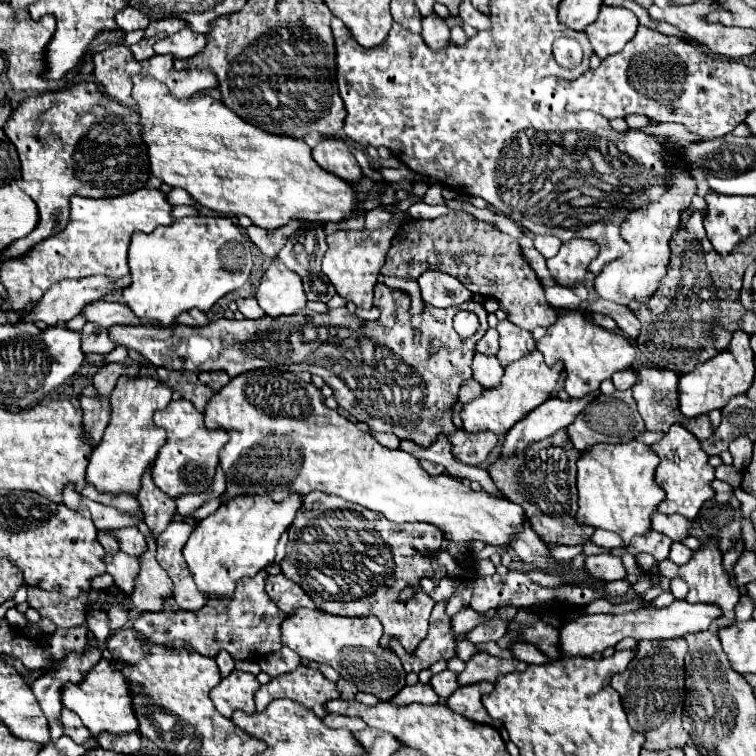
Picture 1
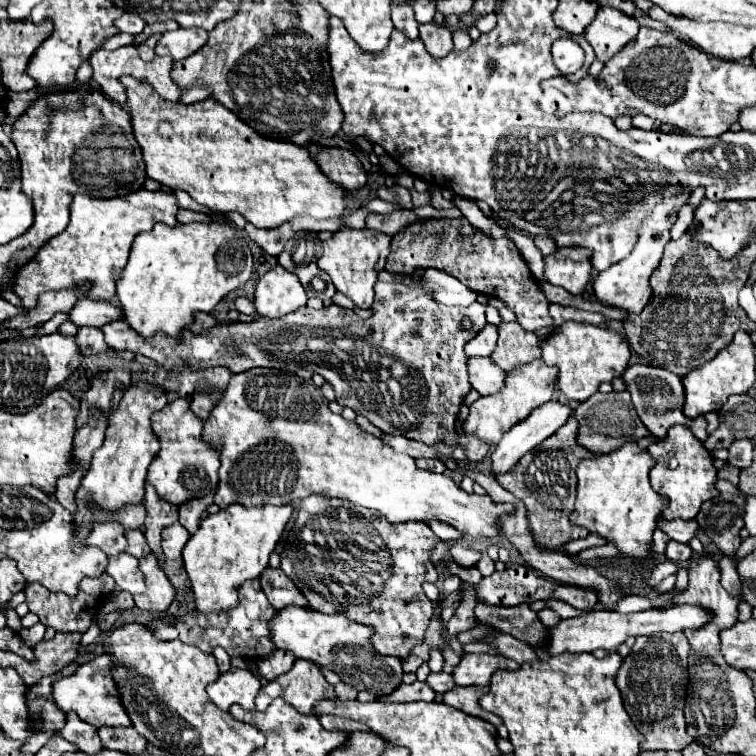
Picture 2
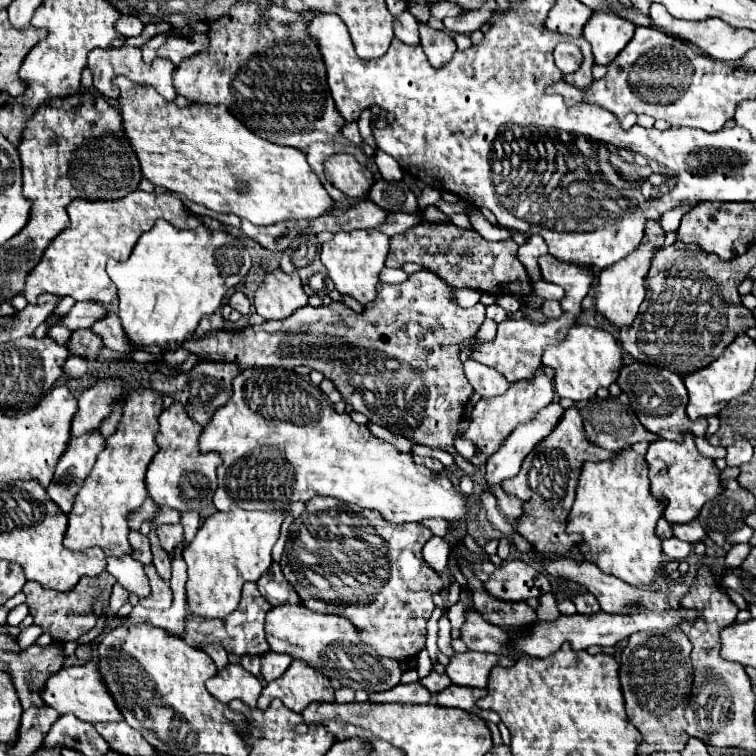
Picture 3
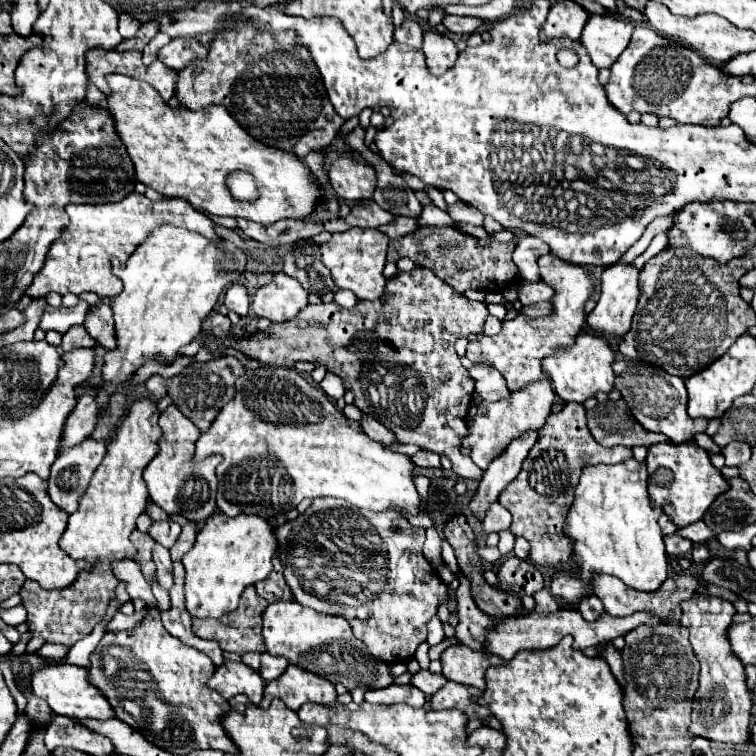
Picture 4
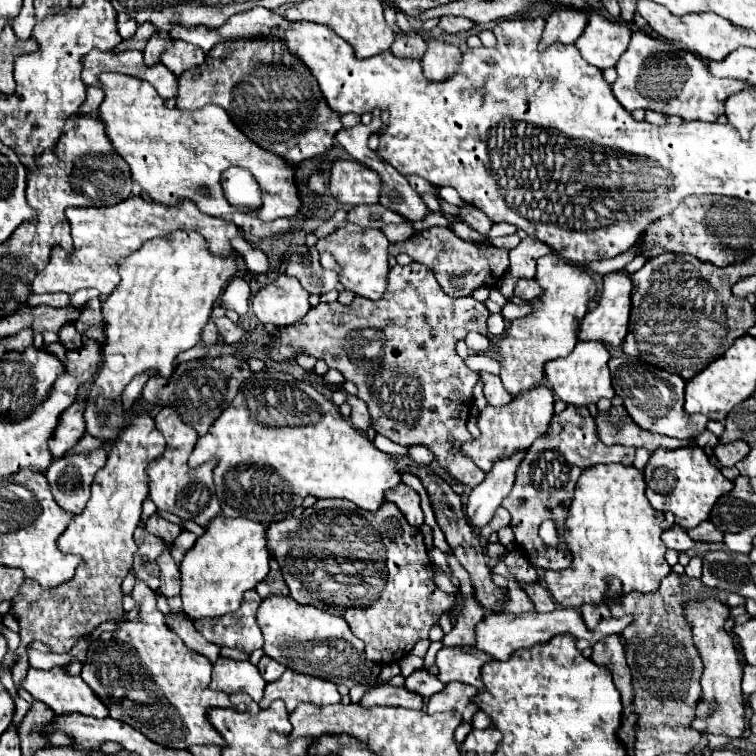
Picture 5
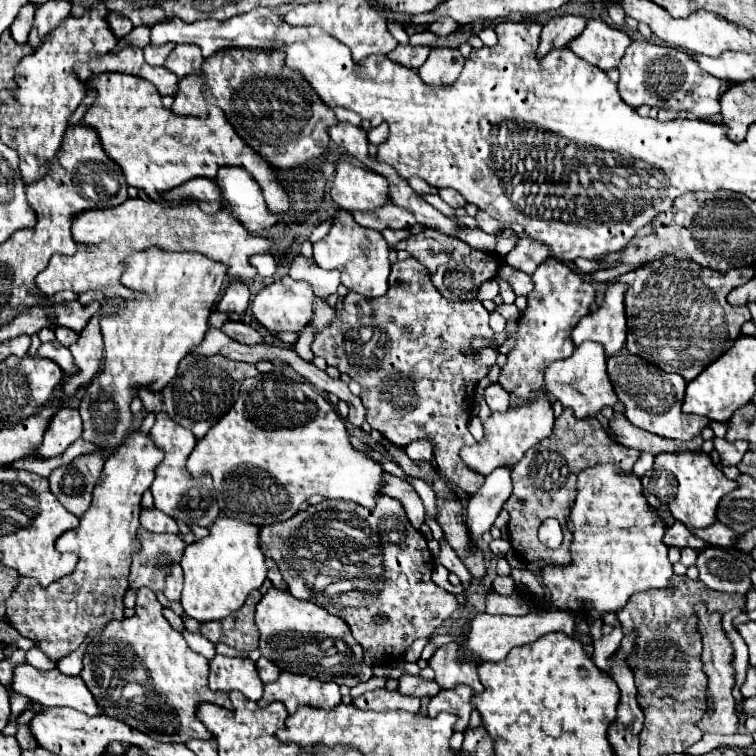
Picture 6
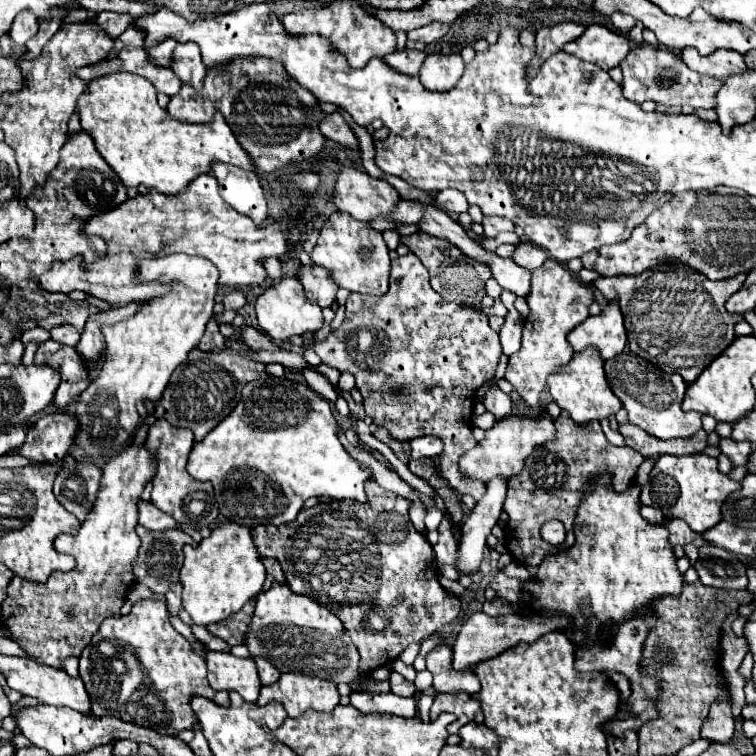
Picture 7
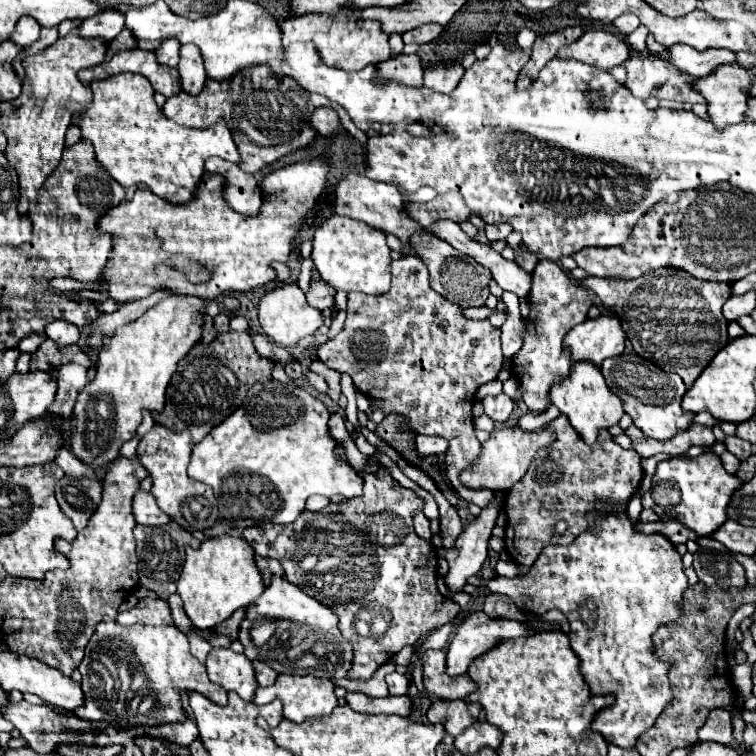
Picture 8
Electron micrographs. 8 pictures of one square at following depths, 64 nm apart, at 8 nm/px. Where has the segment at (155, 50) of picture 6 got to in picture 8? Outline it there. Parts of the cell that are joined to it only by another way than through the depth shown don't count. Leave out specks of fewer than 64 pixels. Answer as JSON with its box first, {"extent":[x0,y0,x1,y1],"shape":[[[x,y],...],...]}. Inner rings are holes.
{"extent":[154,38,180,68],"shape":[[[172,38],[164,40],[164,44],[154,52],[156,60],[160,60],[160,64],[164,64],[164,66],[176,68],[176,64],[178,64],[178,48],[180,48],[178,40],[172,40]]]}

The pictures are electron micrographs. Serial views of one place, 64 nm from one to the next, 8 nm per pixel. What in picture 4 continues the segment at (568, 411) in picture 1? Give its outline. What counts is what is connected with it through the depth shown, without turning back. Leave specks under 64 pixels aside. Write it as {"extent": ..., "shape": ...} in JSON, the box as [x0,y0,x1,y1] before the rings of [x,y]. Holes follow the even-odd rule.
{"extent":[470,432,538,518],"shape":[[[524,432],[522,436],[514,438],[512,444],[508,444],[508,448],[486,468],[478,492],[470,502],[470,510],[478,518],[486,516],[488,506],[496,502],[500,492],[506,488],[506,484],[512,482],[514,476],[518,476],[522,462],[528,456],[530,448],[536,444],[536,440],[538,440],[538,432]]]}

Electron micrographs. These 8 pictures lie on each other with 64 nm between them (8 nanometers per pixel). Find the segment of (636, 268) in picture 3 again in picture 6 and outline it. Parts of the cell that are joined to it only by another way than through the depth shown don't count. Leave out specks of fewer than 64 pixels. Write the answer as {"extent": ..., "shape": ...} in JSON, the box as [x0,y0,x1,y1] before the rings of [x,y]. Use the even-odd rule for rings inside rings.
{"extent":[572,282,626,356],"shape":[[[612,282],[606,288],[604,302],[596,312],[590,312],[580,320],[572,332],[572,340],[580,346],[586,340],[604,346],[606,356],[614,356],[626,342],[626,312],[624,312],[624,282]]]}

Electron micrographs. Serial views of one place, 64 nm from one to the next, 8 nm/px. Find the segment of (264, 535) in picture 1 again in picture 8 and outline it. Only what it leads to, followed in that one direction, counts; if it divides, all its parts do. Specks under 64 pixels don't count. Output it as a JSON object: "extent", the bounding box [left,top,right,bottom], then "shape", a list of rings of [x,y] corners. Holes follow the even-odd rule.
{"extent":[178,528,264,630],"shape":[[[232,528],[228,534],[208,538],[200,544],[198,550],[186,546],[186,560],[182,566],[180,580],[178,580],[178,594],[184,602],[184,610],[186,610],[188,618],[192,620],[194,628],[204,630],[204,628],[212,628],[212,626],[224,622],[228,616],[234,614],[234,610],[252,604],[262,592],[264,592],[264,580],[262,580],[260,568],[256,566],[256,560],[254,560],[254,548],[244,540],[242,530]]]}

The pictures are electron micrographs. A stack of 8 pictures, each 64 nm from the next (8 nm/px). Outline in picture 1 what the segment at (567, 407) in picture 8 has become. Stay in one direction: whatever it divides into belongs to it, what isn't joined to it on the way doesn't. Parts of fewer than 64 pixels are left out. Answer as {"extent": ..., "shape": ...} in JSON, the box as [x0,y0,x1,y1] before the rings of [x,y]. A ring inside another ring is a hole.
{"extent":[536,310,636,398],"shape":[[[564,310],[558,320],[546,330],[546,336],[538,340],[536,348],[544,354],[546,362],[562,362],[566,370],[564,388],[570,398],[580,398],[600,388],[600,382],[612,378],[614,372],[626,370],[636,360],[634,344],[620,332],[604,330],[586,316],[586,310]]]}

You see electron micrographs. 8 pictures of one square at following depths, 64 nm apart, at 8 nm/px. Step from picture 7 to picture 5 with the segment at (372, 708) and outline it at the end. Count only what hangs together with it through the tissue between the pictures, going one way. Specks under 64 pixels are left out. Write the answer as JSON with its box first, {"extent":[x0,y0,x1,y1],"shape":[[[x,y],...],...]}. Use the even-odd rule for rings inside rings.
{"extent":[360,684,424,710],"shape":[[[382,684],[382,686],[368,688],[368,692],[360,700],[360,704],[364,704],[366,708],[370,708],[370,706],[404,706],[404,708],[412,708],[412,710],[422,710],[424,698],[406,688],[394,688],[390,684]]]}

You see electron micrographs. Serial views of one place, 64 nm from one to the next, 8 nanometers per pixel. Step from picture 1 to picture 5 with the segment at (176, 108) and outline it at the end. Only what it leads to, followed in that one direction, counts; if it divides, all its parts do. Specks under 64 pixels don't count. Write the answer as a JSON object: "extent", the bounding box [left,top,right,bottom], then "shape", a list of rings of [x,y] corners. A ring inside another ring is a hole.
{"extent":[98,73,302,222],"shape":[[[102,73],[100,82],[106,98],[100,104],[98,114],[106,122],[114,148],[130,164],[132,178],[154,202],[168,204],[172,196],[188,198],[202,213],[230,220],[236,206],[224,198],[220,176],[226,168],[240,166],[250,170],[262,188],[262,206],[254,210],[260,220],[272,222],[276,218],[292,218],[298,214],[302,198],[296,184],[296,166],[288,160],[280,160],[278,154],[260,148],[242,134],[224,108],[208,104],[198,110],[194,118],[194,112],[166,108],[152,84],[144,84],[132,76]]]}

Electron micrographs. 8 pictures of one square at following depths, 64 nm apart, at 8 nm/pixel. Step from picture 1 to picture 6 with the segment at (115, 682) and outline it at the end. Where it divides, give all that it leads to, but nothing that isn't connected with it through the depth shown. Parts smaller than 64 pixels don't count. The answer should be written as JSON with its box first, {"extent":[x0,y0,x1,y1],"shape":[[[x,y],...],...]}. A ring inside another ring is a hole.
{"extent":[12,664,102,716],"shape":[[[20,664],[20,666],[14,668],[12,686],[14,686],[14,690],[18,694],[28,696],[30,700],[34,700],[34,702],[38,702],[42,706],[68,706],[68,708],[74,708],[74,710],[84,712],[88,716],[100,716],[102,714],[100,706],[96,704],[92,692],[86,688],[84,680],[80,676],[76,676],[76,678],[66,676],[58,668],[54,668],[54,670],[36,670],[30,664]]]}

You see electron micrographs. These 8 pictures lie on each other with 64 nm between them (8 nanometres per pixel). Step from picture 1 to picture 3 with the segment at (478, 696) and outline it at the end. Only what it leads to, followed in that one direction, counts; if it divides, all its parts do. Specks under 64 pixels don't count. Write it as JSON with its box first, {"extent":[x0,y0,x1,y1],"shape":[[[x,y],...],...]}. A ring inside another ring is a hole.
{"extent":[436,686,480,714],"shape":[[[448,686],[444,692],[436,694],[436,702],[440,706],[448,706],[448,708],[460,708],[472,714],[478,714],[480,708],[476,706],[478,694],[474,688],[466,688],[466,686]]]}

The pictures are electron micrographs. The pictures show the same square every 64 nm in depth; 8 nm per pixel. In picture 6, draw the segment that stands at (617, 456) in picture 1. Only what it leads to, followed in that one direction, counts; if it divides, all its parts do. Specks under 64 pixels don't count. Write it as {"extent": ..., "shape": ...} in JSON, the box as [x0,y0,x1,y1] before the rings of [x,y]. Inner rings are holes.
{"extent":[542,464,672,622],"shape":[[[596,464],[578,474],[578,496],[570,510],[568,530],[572,532],[572,564],[566,568],[542,568],[548,604],[556,610],[574,612],[582,622],[594,622],[604,612],[620,610],[634,592],[666,588],[670,582],[672,564],[668,560],[668,546],[662,542],[666,532],[664,520],[644,498],[640,478],[626,474],[618,464]]]}

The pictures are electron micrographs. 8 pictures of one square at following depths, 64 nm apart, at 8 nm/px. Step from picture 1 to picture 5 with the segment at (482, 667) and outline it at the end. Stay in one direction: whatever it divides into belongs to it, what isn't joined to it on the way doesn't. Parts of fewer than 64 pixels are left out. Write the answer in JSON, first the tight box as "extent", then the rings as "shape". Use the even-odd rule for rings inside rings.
{"extent":[436,646,492,692],"shape":[[[444,646],[436,656],[436,664],[440,668],[438,676],[440,676],[440,680],[444,680],[444,684],[456,680],[456,682],[472,684],[482,692],[484,684],[480,678],[480,670],[490,660],[492,658],[486,656],[484,652],[480,652],[478,648],[470,648],[470,646],[446,648]]]}

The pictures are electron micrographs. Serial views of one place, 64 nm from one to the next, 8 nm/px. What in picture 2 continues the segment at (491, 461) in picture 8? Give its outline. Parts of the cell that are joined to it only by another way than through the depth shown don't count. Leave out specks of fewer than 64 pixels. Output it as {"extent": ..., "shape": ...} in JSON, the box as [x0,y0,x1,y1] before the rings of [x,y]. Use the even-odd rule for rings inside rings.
{"extent":[462,358,558,446],"shape":[[[542,358],[516,366],[514,370],[510,370],[506,374],[504,388],[500,392],[490,394],[490,396],[480,396],[470,406],[468,418],[464,420],[462,430],[466,434],[472,434],[472,436],[478,436],[478,438],[486,440],[490,446],[496,446],[504,432],[508,432],[514,424],[522,422],[534,408],[546,404],[552,398],[554,386],[550,386],[548,380],[556,380],[556,378],[558,378],[558,368],[556,366],[546,366]]]}

